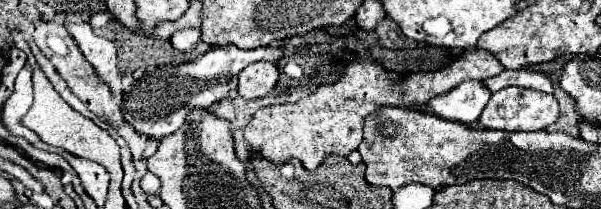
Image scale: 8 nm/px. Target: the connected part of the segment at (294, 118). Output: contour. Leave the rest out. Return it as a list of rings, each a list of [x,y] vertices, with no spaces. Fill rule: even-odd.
[[[473,48],[465,50],[447,68],[435,72],[407,72],[385,70],[375,58],[359,58],[345,66],[340,78],[331,86],[319,86],[311,96],[281,106],[265,106],[257,110],[245,126],[245,140],[249,150],[259,152],[273,164],[283,164],[289,158],[301,160],[307,170],[315,170],[325,154],[347,154],[363,140],[365,116],[381,106],[413,106],[425,104],[429,98],[455,88],[463,80],[485,80],[501,74],[505,68],[489,52]]]

